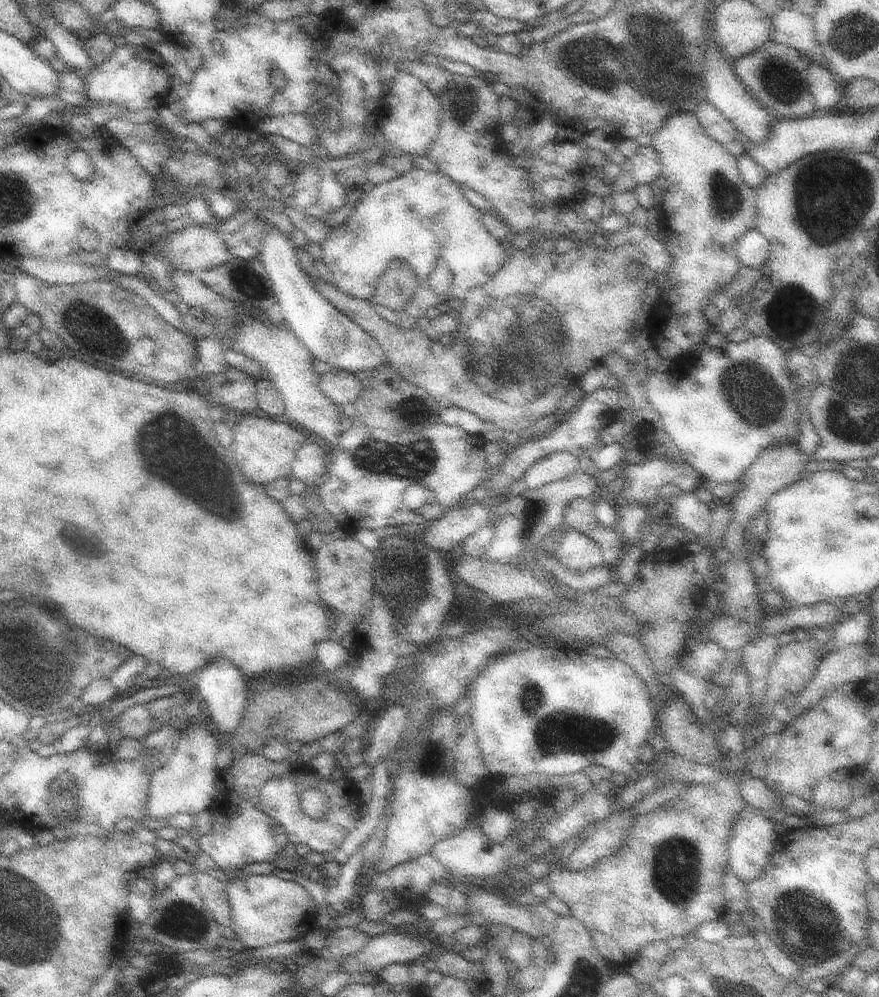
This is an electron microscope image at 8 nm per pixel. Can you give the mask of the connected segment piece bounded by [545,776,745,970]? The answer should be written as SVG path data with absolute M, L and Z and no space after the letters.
M719 776L713 784L689 786L677 800L663 804L645 816L635 816L637 822L623 850L583 872L569 872L559 864L551 864L549 876L545 878L551 894L569 908L571 916L579 920L585 930L589 930L595 948L615 970L631 966L633 960L643 954L659 952L659 946L675 936L693 936L701 924L723 918L721 912L723 906L727 906L723 878L729 870L729 840L733 826L745 808L739 784L739 778Z

